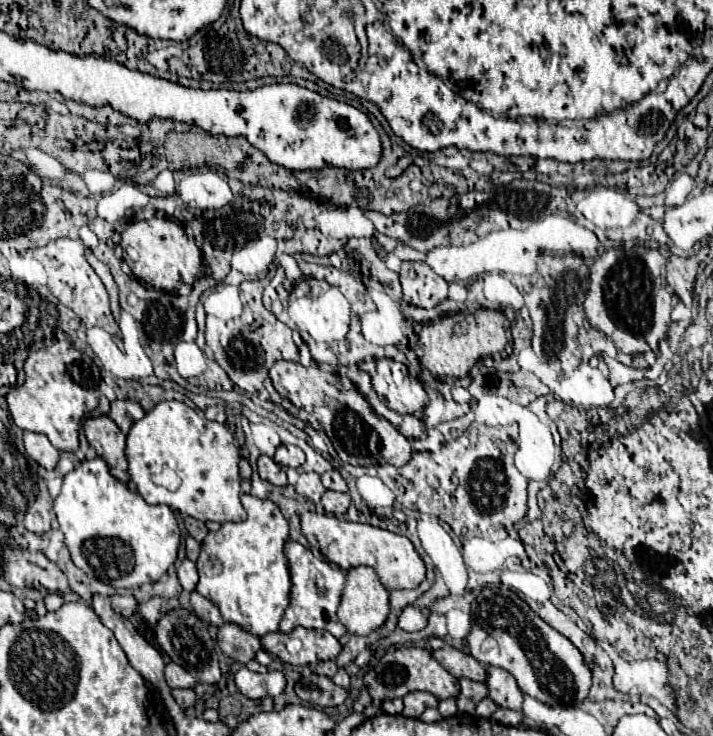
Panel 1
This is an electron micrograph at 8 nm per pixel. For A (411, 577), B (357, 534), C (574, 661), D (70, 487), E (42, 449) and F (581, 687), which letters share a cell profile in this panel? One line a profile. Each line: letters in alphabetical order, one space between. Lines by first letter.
A B
C F
D
E

